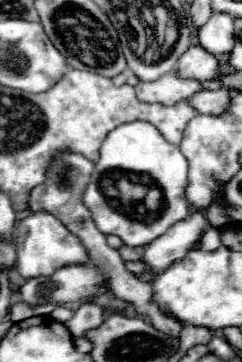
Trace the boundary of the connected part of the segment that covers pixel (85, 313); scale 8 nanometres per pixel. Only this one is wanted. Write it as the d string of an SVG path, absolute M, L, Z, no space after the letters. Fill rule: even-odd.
M88 301L88 303L82 303L82 305L76 309L74 317L66 323L66 327L70 329L70 333L72 333L74 337L82 337L88 329L98 327L102 321L104 321L104 311L102 311L102 307L96 305L96 303L92 303L92 301Z

